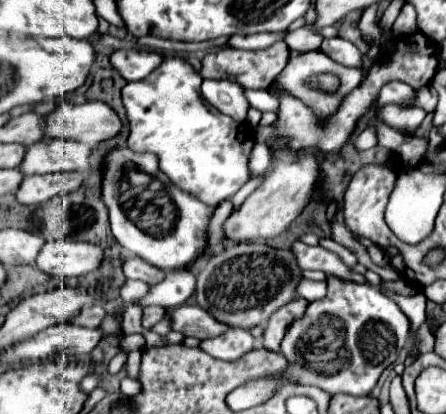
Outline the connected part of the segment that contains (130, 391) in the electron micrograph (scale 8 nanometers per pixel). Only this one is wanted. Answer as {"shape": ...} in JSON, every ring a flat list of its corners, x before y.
{"shape":[[126,377,121,382,120,390,124,396,132,398,141,392,142,387,139,381,135,381]]}

